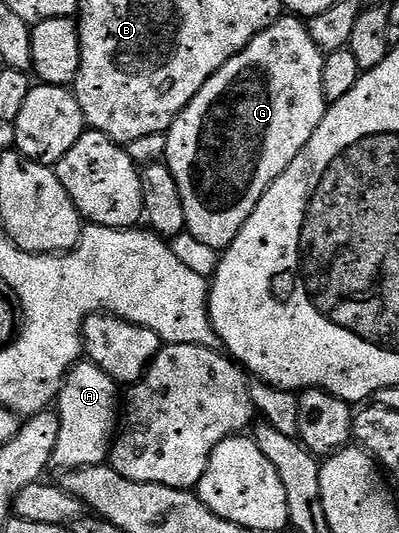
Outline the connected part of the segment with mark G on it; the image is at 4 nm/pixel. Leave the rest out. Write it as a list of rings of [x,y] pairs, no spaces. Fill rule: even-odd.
[[[281,17],[271,23],[262,33],[255,35],[237,55],[230,57],[230,61],[226,61],[226,65],[222,65],[222,69],[218,69],[218,73],[214,73],[214,77],[210,77],[210,81],[206,81],[206,85],[202,85],[202,89],[198,89],[198,93],[190,101],[190,105],[186,105],[186,109],[182,109],[182,113],[178,113],[178,117],[168,128],[166,138],[163,140],[165,143],[162,159],[167,163],[170,173],[174,173],[174,181],[178,181],[178,193],[182,193],[182,209],[186,213],[187,234],[198,237],[198,241],[202,241],[202,245],[210,245],[217,253],[223,252],[225,247],[229,247],[234,241],[234,237],[238,237],[242,225],[246,225],[250,213],[254,213],[258,201],[264,196],[269,185],[290,166],[294,157],[298,157],[298,153],[302,153],[306,141],[310,141],[310,137],[314,137],[314,129],[318,129],[322,117],[330,106],[322,93],[324,56],[325,52],[321,51],[318,45],[314,45],[307,26],[299,18]]]

